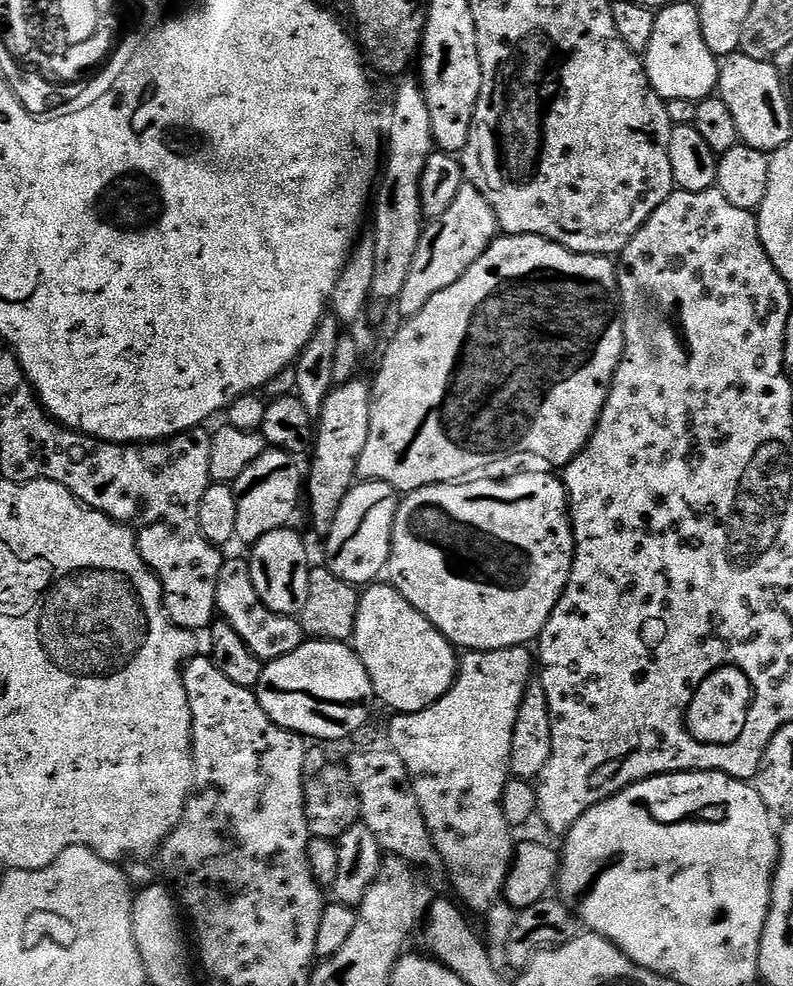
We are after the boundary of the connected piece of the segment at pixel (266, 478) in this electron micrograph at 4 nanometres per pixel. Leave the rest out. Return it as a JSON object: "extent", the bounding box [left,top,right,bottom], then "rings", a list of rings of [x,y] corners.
{"extent":[235,450,306,546],"rings":[[[267,450],[268,452],[264,452],[261,454],[260,457],[257,458],[257,460],[253,459],[251,463],[249,463],[248,467],[244,469],[243,472],[239,473],[238,480],[241,480],[244,484],[256,484],[253,486],[252,489],[249,490],[249,492],[240,492],[238,496],[238,522],[236,523],[236,535],[235,539],[237,541],[241,540],[242,543],[248,544],[247,546],[255,545],[257,540],[261,540],[264,535],[266,535],[267,532],[272,532],[275,528],[286,528],[289,527],[293,522],[292,515],[296,512],[296,507],[299,506],[300,500],[302,504],[302,497],[305,495],[306,492],[306,468],[304,465],[304,468],[302,465],[299,464],[297,457],[293,455],[293,453],[285,452],[283,450]]]}

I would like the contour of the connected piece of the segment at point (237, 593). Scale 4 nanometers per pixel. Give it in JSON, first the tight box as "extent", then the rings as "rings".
{"extent":[216,559,306,660],"rings":[[[229,559],[223,563],[216,592],[217,609],[260,660],[277,660],[306,642],[304,626],[297,617],[278,615],[264,606],[263,595],[252,580],[251,563],[245,560]]]}

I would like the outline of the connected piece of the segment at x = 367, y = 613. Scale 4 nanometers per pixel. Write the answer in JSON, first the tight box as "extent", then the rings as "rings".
{"extent":[354,583,458,714],"rings":[[[380,583],[365,587],[360,596],[354,647],[372,678],[376,700],[379,703],[393,708],[391,711],[396,714],[421,712],[441,700],[452,689],[458,671],[458,652],[454,645],[400,593],[399,587],[391,583]]]}

